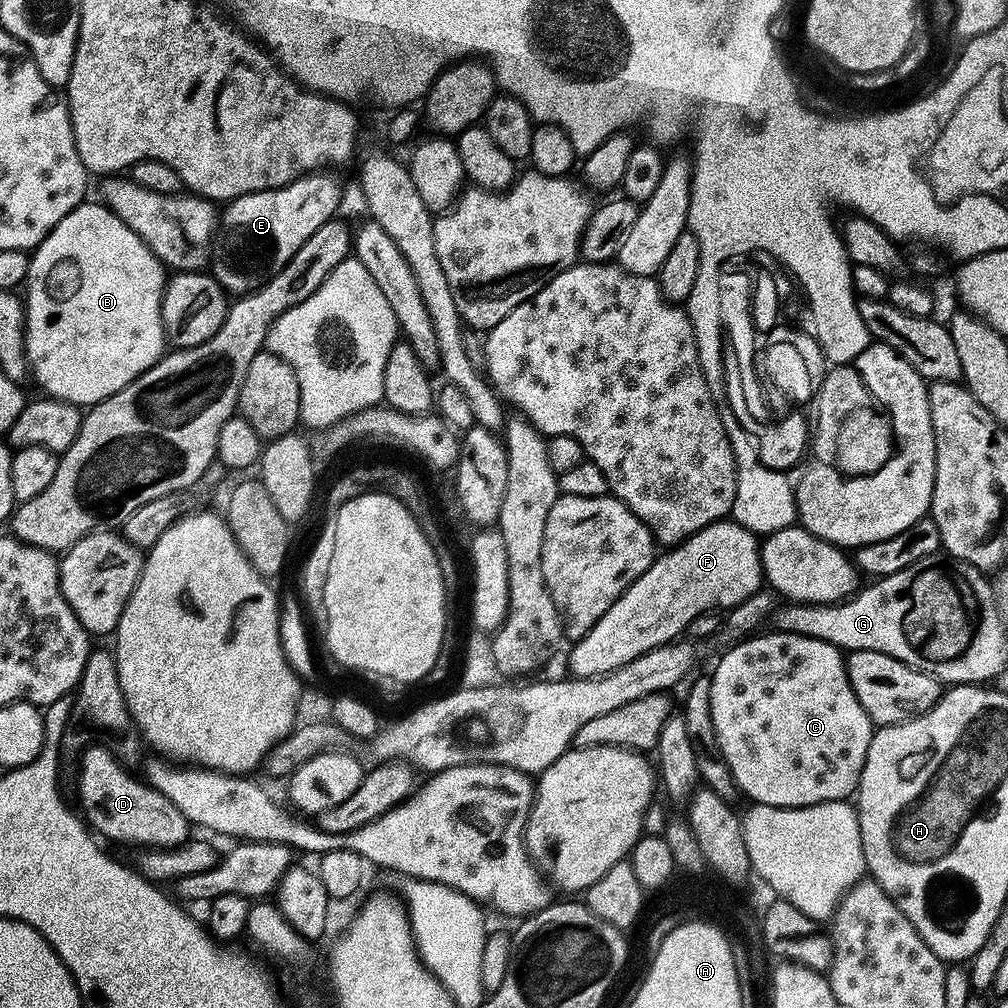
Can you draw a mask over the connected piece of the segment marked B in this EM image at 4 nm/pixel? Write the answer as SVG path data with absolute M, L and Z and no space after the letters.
M99 202L79 204L70 214L66 214L66 218L62 218L62 222L58 222L58 226L52 228L43 242L36 245L28 261L28 279L26 281L26 289L28 288L28 296L26 295L26 347L33 375L38 376L41 386L48 391L45 393L49 397L67 400L69 404L77 406L91 406L97 404L99 400L105 400L110 394L122 390L122 386L134 382L134 378L138 378L160 361L161 356L166 352L164 319L160 313L160 308L164 304L166 287L164 272L166 273L165 265L161 264L158 257L144 245L142 238L138 238L138 234L134 234L134 230L130 230L130 226L126 226L126 222L122 222L122 218L115 216L109 208Z

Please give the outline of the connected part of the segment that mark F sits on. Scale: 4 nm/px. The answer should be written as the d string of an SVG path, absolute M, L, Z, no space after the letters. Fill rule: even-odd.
M725 518L689 536L683 544L667 549L665 556L657 555L652 565L628 587L624 593L598 618L595 626L581 640L571 645L568 664L576 678L599 676L634 662L634 658L653 652L664 644L671 644L687 629L692 619L703 617L711 608L731 610L748 600L762 588L762 548L757 537L741 524Z

